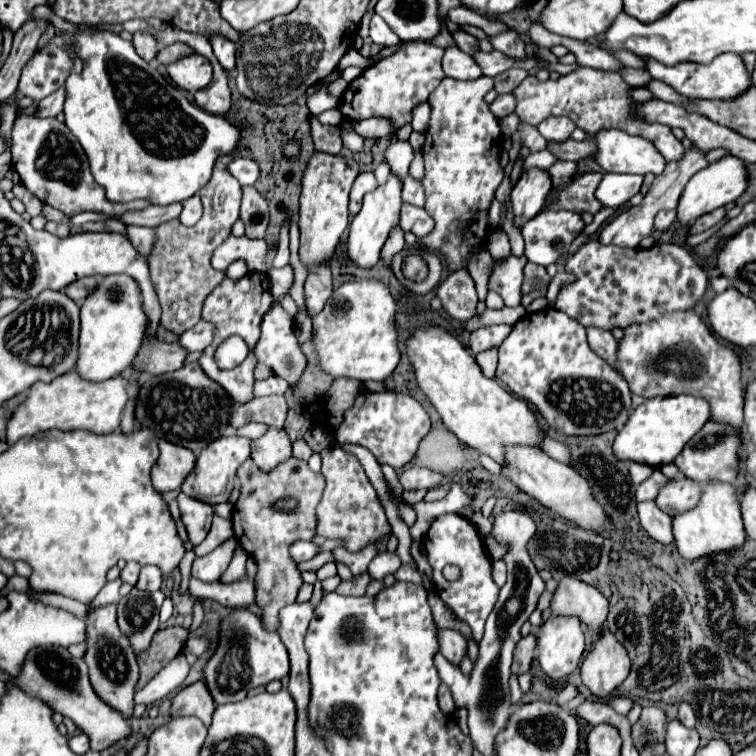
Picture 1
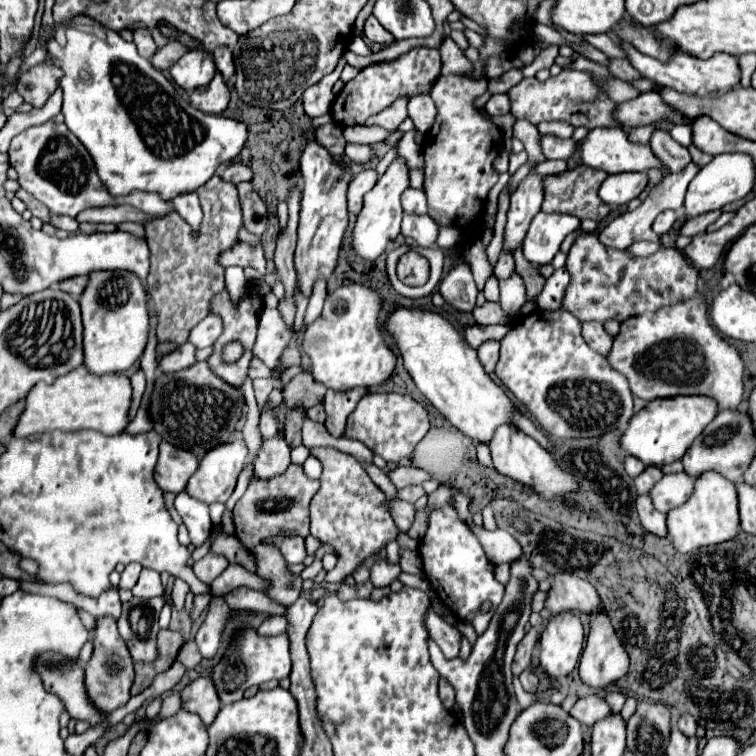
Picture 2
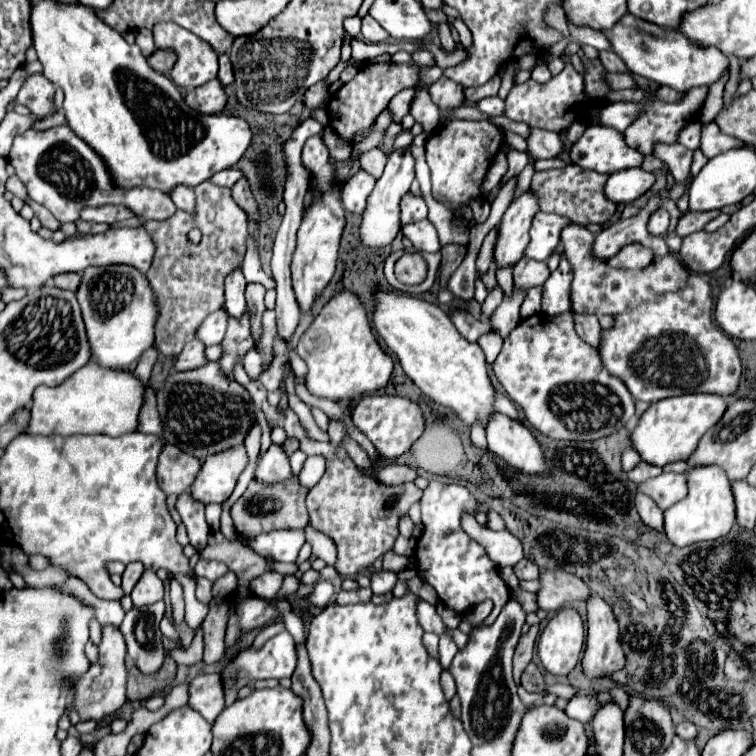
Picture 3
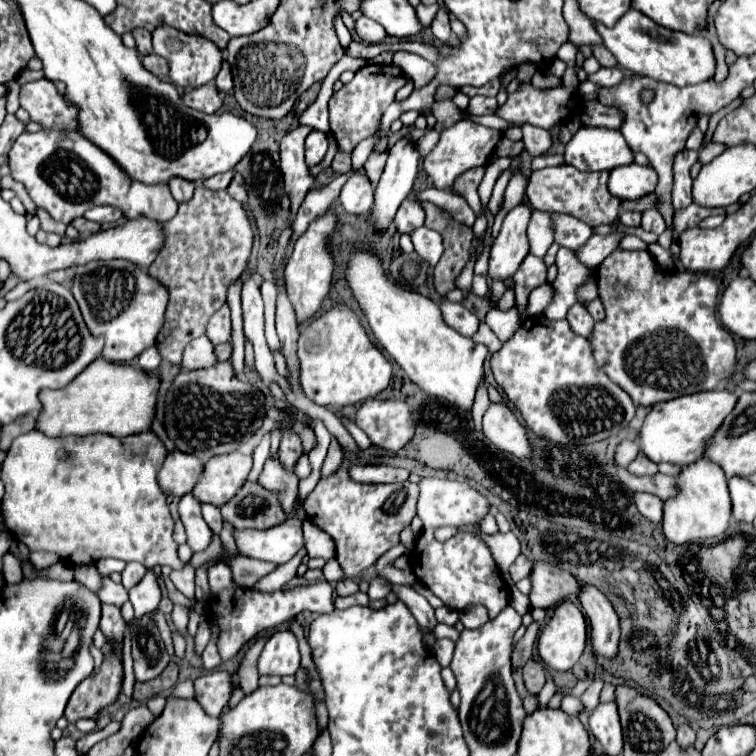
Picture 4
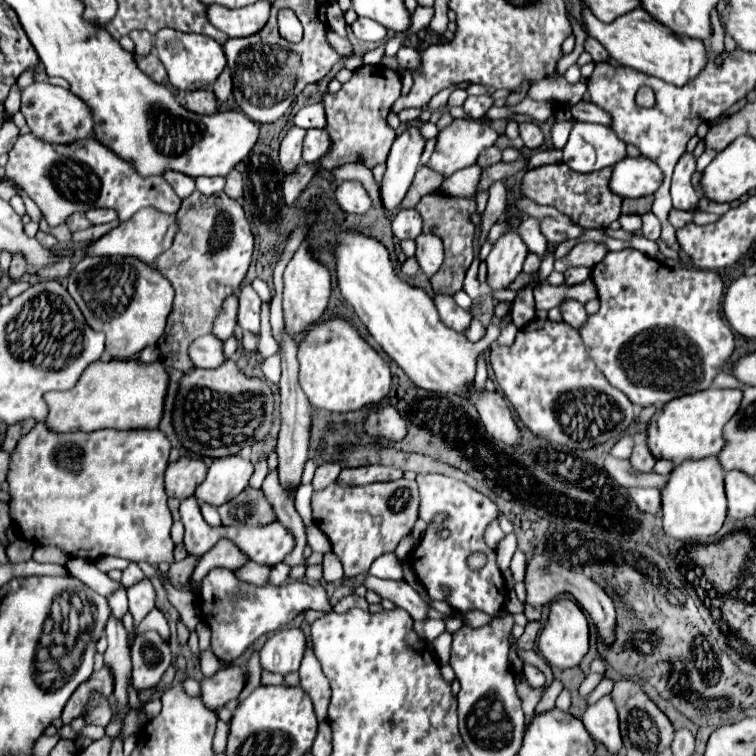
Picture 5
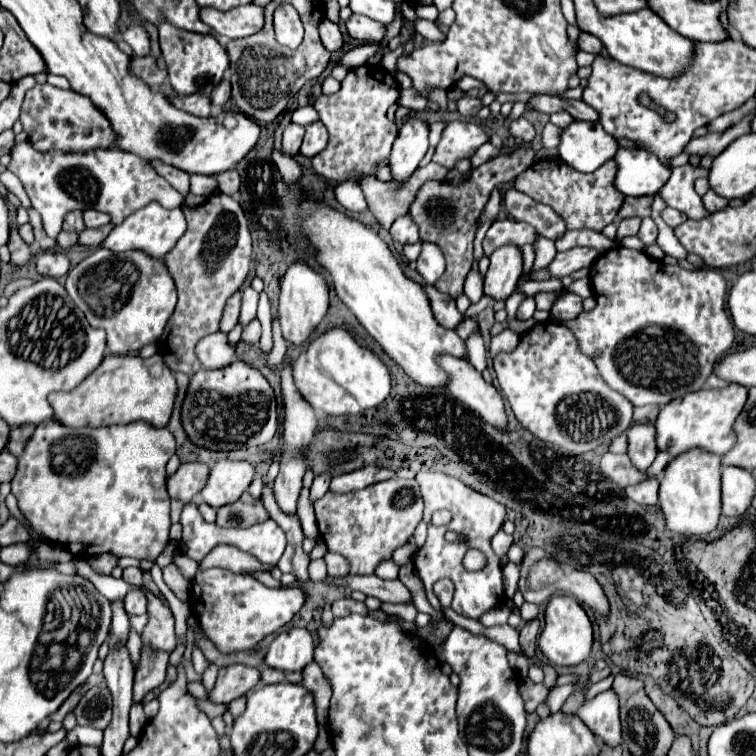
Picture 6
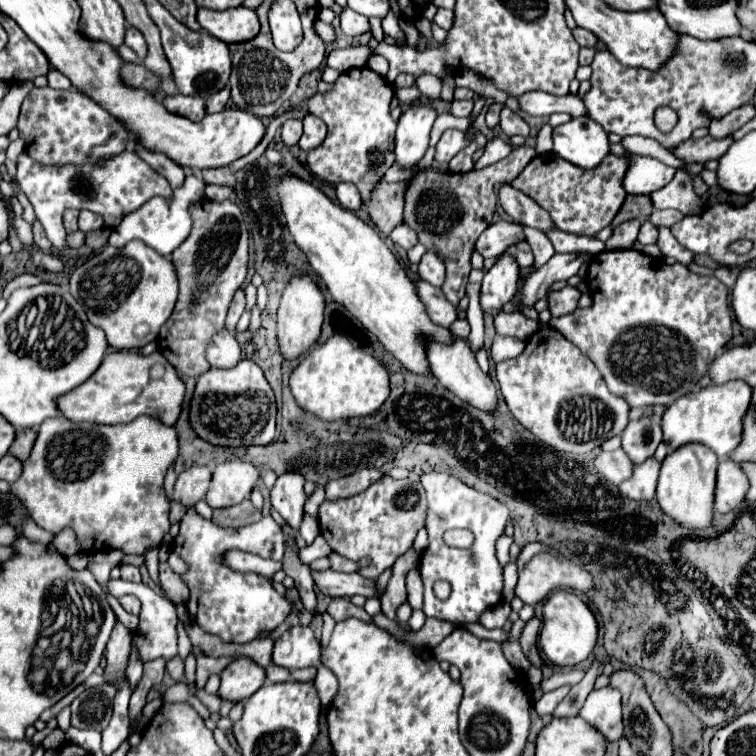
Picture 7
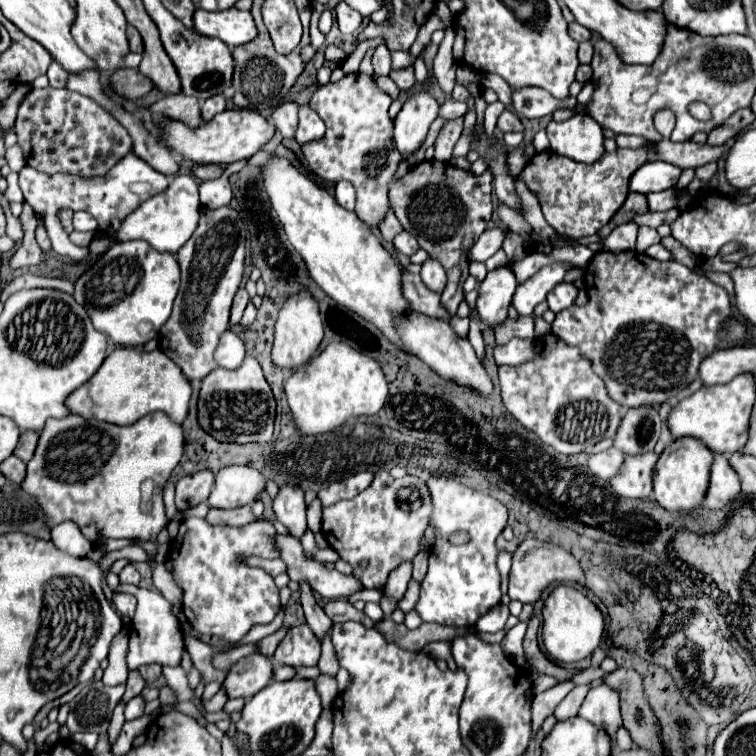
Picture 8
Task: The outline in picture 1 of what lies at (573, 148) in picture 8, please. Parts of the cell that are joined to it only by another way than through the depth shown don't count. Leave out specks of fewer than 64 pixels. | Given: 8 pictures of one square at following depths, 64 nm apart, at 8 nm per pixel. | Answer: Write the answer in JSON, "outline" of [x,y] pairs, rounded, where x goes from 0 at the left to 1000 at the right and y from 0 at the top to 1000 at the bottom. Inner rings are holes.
{"outline":[[[802,172],[783,183],[791,190],[786,212],[802,228],[817,230],[873,230],[881,212],[868,201],[860,185],[849,180],[836,180],[825,172]]]}

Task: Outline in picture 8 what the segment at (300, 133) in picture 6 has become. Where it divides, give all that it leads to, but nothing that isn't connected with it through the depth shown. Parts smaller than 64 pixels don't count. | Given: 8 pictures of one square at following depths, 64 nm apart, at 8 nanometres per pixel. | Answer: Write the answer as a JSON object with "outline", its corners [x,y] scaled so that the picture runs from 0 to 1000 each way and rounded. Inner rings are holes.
{"outline":[[[381,135],[381,138],[362,143],[360,159],[362,159],[368,175],[373,177],[373,183],[389,183],[392,164],[394,164],[394,140],[389,135]]]}

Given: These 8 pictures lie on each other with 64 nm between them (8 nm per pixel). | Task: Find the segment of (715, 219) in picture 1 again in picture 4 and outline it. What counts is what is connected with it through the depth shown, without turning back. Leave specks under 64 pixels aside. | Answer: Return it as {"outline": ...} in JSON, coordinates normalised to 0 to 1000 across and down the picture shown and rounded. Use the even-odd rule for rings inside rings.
{"outline":[[[913,270],[905,278],[894,278],[894,283],[892,283],[892,307],[902,310],[905,304],[923,299],[926,291],[931,291],[937,286],[944,286],[944,283],[960,283],[960,278],[958,275],[929,275],[923,270]]]}

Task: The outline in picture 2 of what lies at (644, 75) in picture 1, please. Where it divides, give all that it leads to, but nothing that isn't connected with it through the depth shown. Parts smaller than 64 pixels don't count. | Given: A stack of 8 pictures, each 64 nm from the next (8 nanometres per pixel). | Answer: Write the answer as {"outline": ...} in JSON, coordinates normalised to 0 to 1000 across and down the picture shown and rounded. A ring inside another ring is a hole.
{"outline":[[[810,77],[804,93],[807,93],[810,101],[815,101],[815,103],[820,103],[820,106],[825,106],[825,108],[836,108],[836,106],[849,103],[847,95],[841,95],[841,93],[836,90],[836,85],[828,82],[828,79],[812,79],[812,77]]]}

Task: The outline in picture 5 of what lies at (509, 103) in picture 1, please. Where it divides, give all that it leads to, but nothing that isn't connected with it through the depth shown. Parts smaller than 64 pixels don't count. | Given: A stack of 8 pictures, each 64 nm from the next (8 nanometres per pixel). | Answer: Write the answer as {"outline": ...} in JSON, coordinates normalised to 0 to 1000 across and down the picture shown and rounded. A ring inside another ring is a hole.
{"outline":[[[619,127],[619,132],[614,135],[614,146],[624,153],[624,156],[638,156],[646,143],[651,143],[653,132],[648,127]]]}

